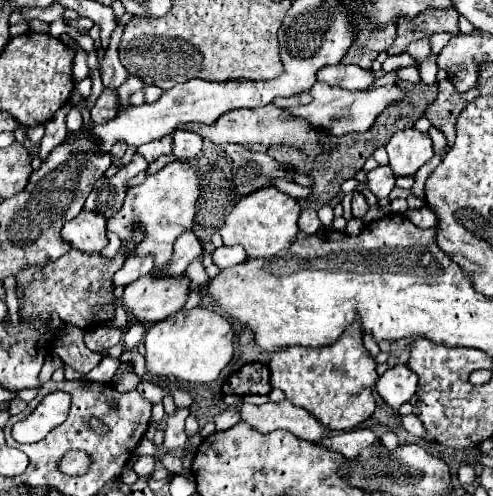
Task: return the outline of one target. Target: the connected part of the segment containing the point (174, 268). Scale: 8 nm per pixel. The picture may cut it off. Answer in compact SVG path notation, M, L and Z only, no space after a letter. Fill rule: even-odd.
M185 232L175 240L175 250L173 250L173 258L167 264L165 274L183 274L187 264L195 258L201 256L201 242L197 240L197 236L193 232Z

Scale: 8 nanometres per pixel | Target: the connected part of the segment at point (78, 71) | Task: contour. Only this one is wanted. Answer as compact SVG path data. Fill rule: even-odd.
M75 48L75 60L73 60L73 78L75 82L83 80L89 74L89 66L87 66L87 52L83 48Z

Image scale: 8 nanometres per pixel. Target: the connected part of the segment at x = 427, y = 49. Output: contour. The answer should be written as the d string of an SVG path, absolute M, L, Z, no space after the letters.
M423 38L423 40L417 40L413 44L407 46L407 54L411 54L417 62L423 62L429 54L431 54L431 46L429 46L429 40Z

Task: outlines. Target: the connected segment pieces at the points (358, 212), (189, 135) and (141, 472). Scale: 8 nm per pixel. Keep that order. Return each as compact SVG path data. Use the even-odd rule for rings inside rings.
M359 192L353 194L353 202L351 202L351 206L353 206L353 216L355 216L355 218L361 218L361 216L369 210L369 204L365 202L363 194L359 194Z
M177 130L173 134L173 154L177 160L195 158L201 152L201 136L189 130Z
M141 456L133 466L133 470L137 472L139 478L149 478L153 474L153 468L155 468L155 458L151 458L151 456Z

